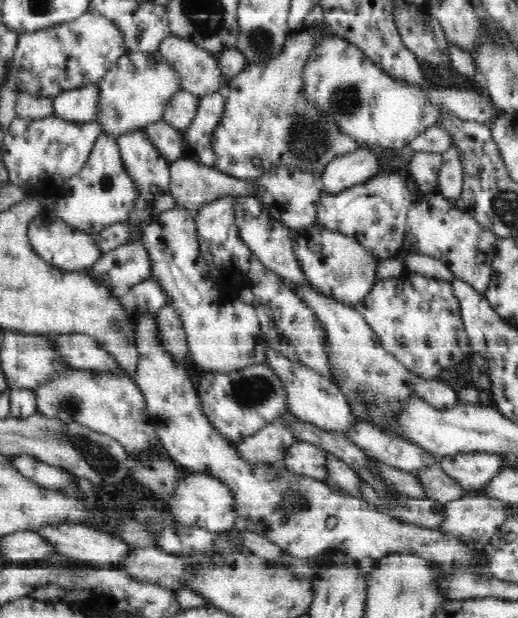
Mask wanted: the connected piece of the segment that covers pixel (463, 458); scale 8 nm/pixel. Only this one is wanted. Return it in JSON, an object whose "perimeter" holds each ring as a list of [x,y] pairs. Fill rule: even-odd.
{"perimeter":[[[468,453],[467,455],[439,457],[440,468],[464,489],[467,496],[477,495],[502,467],[501,454]]]}

